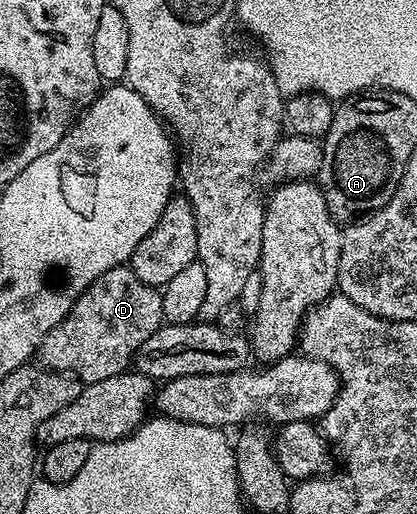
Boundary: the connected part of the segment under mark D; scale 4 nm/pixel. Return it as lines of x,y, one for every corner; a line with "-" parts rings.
128,265
115,269
107,269
101,277
80,295
75,305
69,310
69,315
47,337
43,337
39,352
40,366
48,367
51,371
67,371
77,376
82,384
88,385
95,381
107,381
107,377
124,375
134,362
139,345
151,337
163,326
163,301
158,288
147,285
135,277

